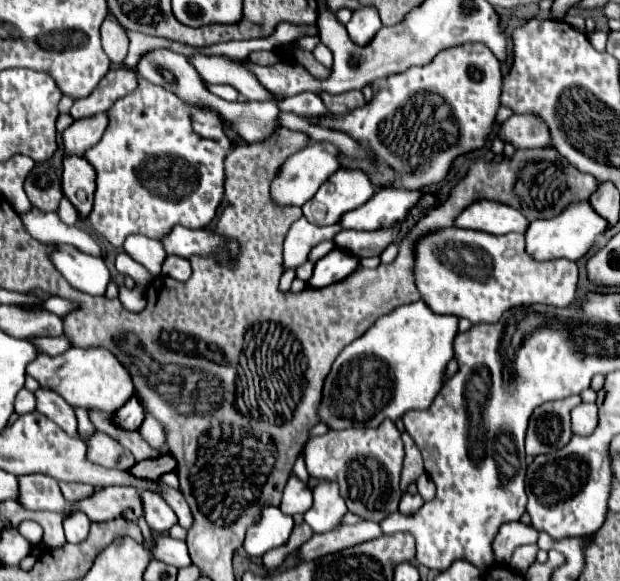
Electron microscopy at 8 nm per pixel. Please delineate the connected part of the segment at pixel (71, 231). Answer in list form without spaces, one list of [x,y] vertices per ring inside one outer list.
[[[30,207],[30,211],[20,213],[20,219],[26,231],[40,243],[52,243],[52,241],[70,243],[84,253],[100,255],[100,247],[84,229],[60,223],[56,213],[44,213],[44,211],[38,211],[36,207]]]

